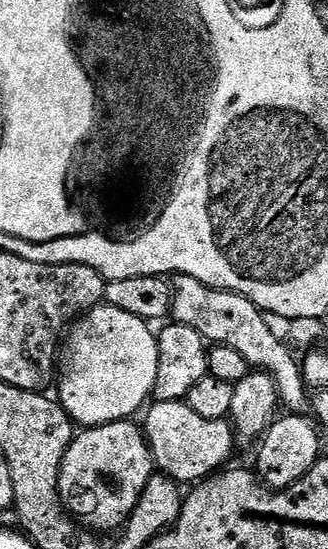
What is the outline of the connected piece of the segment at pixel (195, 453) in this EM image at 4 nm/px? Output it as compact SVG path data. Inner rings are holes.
M177 399L165 401L164 403L152 402L146 408L146 415L147 420L142 420L141 426L144 435L147 436L147 443L151 447L151 457L155 460L156 468L167 478L175 480L180 485L194 485L216 474L224 465L230 464L227 462L230 461L231 454L235 451L237 436L234 426L227 419L206 419L201 417L198 413L193 413L193 409L189 409L186 401Z

